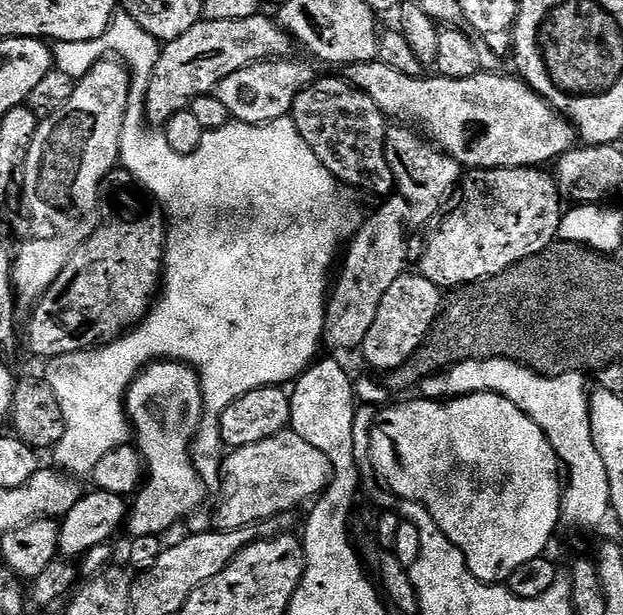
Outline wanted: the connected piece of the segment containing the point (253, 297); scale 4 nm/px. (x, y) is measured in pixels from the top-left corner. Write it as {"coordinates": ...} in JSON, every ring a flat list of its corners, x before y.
{"coordinates":[[135,78,131,81,131,96,127,99,127,113,123,119,123,133,119,143,119,154,122,167,127,167,130,179,144,193,150,194,161,205,166,219,169,221,169,231,165,236,165,275,161,280,161,295,157,303,152,307,149,315,134,330,128,331,122,338,116,338,94,350,74,352,68,356,61,356,50,361,51,369,45,373,45,379,51,385,53,394,57,394,57,402,61,406,61,414,65,418,65,430,63,436,55,443,53,455,54,463,64,473,75,478,83,478,83,475,94,473,97,462,109,450,119,448,128,443,129,421,125,411,127,389,130,388,135,377,152,362,160,360,174,360,186,364,199,376,199,385,203,391,203,419,199,422,199,428,195,432,195,439,191,441,191,463,204,485,218,485,219,475,223,472,224,445,219,438,219,415,241,394,249,394,249,390,257,390,265,386,287,386,296,378,307,371,310,364,316,359,315,351,321,348,323,339,323,319,327,313,327,298,329,295,329,280,327,275,331,272,331,255,339,244,339,235,347,224,347,212,343,204,334,196,337,181,328,168,309,150,305,138,297,130,297,126,291,120,290,115,282,116,280,120,274,120,268,124,241,124,232,122,226,124,221,130,204,132,201,138,201,146,193,150,193,154,177,154,177,150,169,147,169,142,161,130,148,126,145,123,145,101,147,99,147,82,143,78]]}

